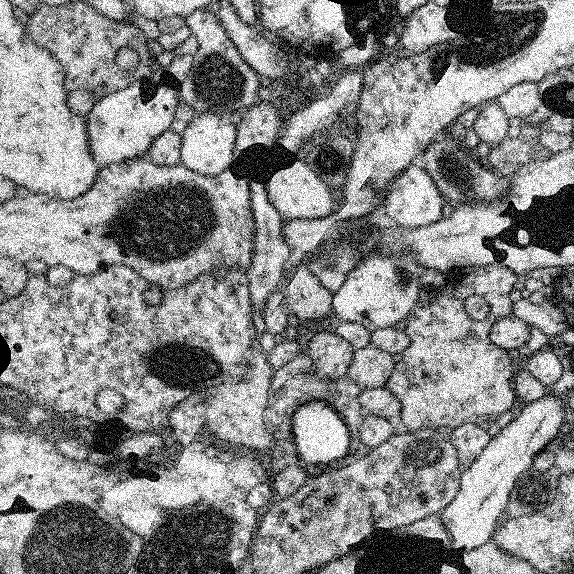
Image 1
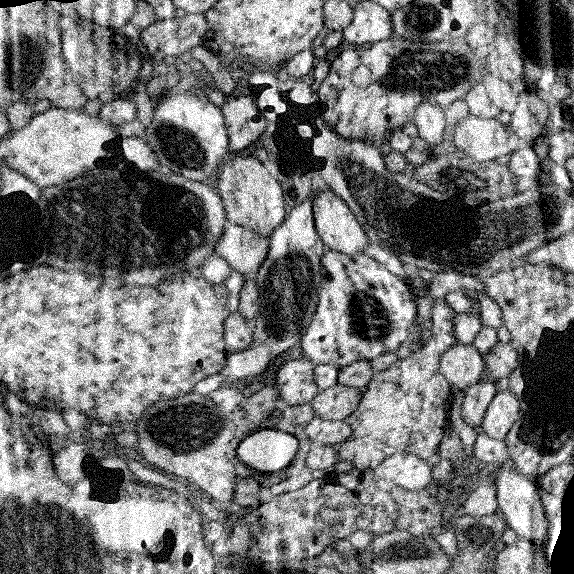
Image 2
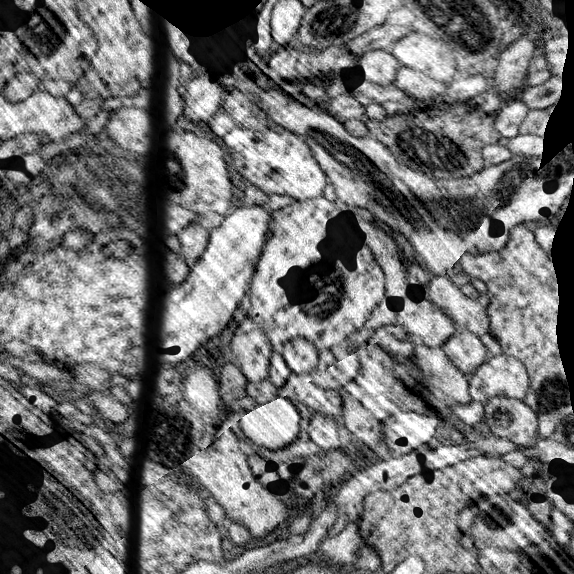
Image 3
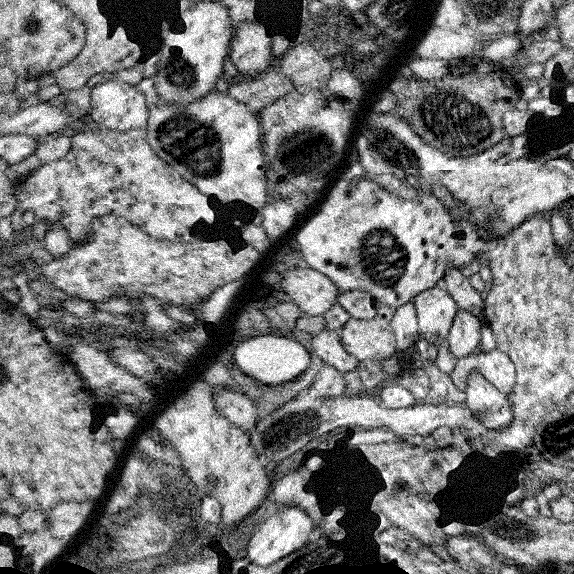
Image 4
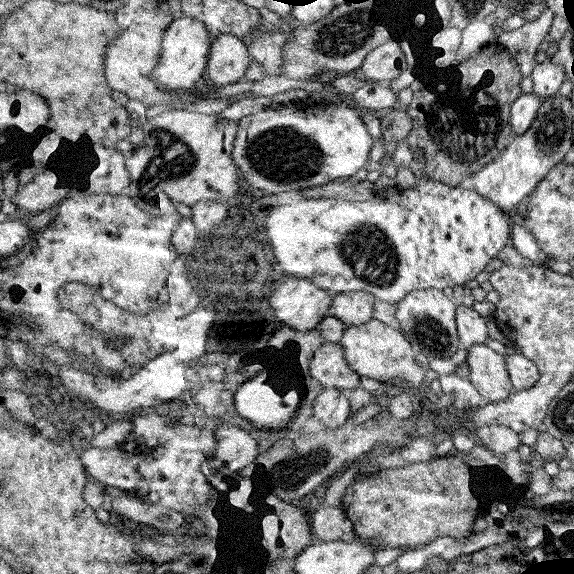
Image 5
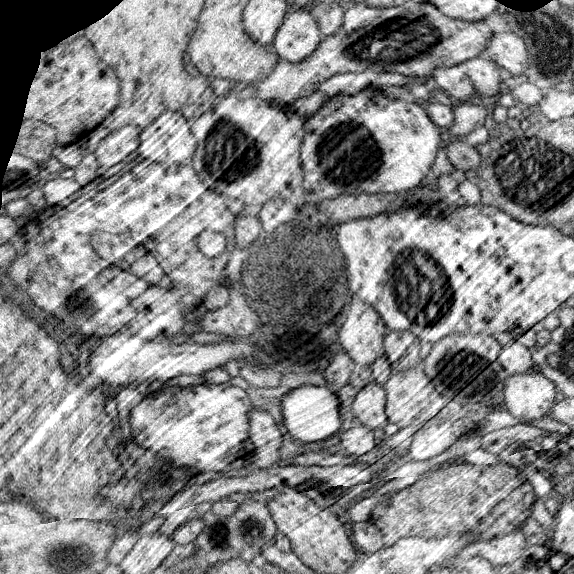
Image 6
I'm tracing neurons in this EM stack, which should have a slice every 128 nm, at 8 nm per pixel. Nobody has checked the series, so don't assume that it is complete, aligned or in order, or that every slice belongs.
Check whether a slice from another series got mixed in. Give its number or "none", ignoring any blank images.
none

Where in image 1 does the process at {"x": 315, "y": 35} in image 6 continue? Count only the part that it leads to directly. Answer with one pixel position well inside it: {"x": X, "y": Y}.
{"x": 261, "y": 127}

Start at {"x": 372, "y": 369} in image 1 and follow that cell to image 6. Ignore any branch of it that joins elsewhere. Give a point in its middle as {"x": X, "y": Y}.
{"x": 410, "y": 398}

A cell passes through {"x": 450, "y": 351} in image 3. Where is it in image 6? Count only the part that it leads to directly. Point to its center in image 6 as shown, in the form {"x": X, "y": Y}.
{"x": 517, "y": 358}

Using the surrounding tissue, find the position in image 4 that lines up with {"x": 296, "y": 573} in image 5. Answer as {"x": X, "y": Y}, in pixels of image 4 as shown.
{"x": 263, "y": 544}

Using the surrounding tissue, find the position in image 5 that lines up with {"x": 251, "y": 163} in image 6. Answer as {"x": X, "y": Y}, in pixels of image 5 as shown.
{"x": 181, "y": 160}

